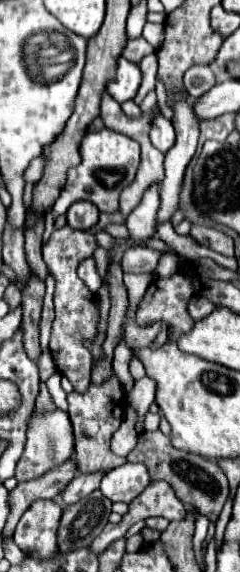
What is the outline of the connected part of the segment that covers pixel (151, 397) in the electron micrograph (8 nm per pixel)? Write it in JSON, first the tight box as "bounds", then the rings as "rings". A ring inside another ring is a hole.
{"bounds":[127,377,155,431],"rings":[[[143,377],[139,381],[135,381],[131,393],[127,395],[129,405],[135,409],[137,413],[137,421],[135,421],[135,431],[143,431],[143,417],[149,409],[149,405],[155,401],[155,381],[149,377]]]}

